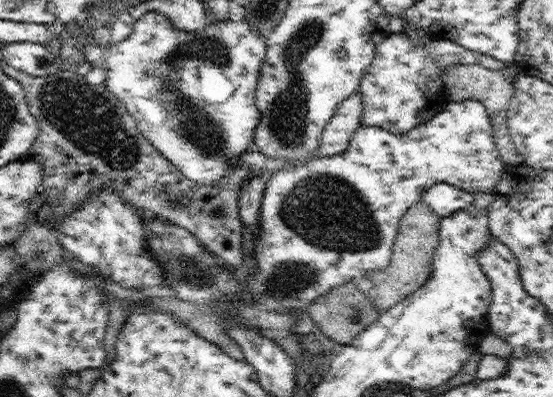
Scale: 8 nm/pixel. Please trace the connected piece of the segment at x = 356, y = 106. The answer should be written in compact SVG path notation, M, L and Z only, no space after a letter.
M351 94L348 98L345 98L336 109L335 115L327 123L323 130L321 141L315 154L309 157L309 161L316 157L333 156L343 153L352 140L355 130L362 125L361 116L363 111L363 102L361 94Z

